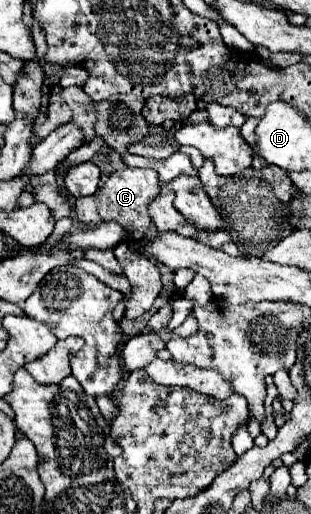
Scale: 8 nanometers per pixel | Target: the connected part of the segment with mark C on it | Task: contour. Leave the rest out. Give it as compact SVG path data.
M125 167L121 171L115 171L109 175L107 183L91 197L79 197L75 201L75 211L81 223L95 225L101 221L117 221L123 225L135 239L143 239L147 229L151 227L151 217L147 213L149 201L157 195L159 191L159 181L157 181L157 171L153 169L133 169Z

